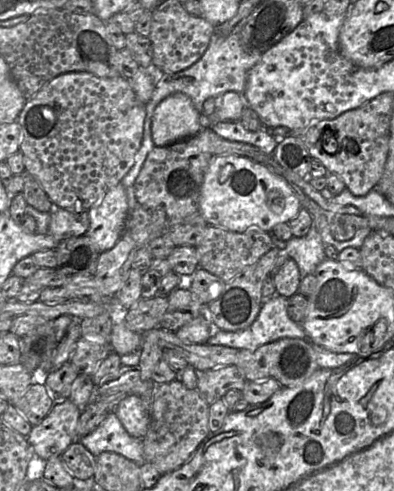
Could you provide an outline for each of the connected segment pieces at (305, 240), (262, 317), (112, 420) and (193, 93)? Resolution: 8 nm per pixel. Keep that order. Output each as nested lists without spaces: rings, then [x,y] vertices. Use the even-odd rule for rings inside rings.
[[[313,222],[305,236],[292,236],[283,247],[283,252],[297,263],[303,278],[308,274],[315,274],[317,266],[326,259],[324,245]]]
[[[275,294],[264,299],[256,320],[238,331],[215,331],[206,342],[237,350],[256,349],[283,338],[300,338],[308,341],[303,327],[288,316],[289,298]]]
[[[115,411],[108,413],[102,423],[79,442],[95,457],[102,452],[115,452],[138,466],[146,462],[142,439],[128,434]]]
[[[214,33],[210,44],[202,57],[192,66],[175,73],[164,73],[157,82],[151,99],[145,104],[146,115],[144,120],[144,130],[141,145],[135,155],[133,166],[121,180],[124,186],[129,210],[136,204],[134,183],[143,166],[149,152],[155,147],[152,140],[151,125],[152,116],[157,105],[171,94],[180,92],[186,94],[193,102],[194,107],[200,113],[204,101],[210,97],[222,96],[224,93],[233,91],[244,95],[248,73],[261,59],[260,52],[247,51],[240,42],[240,35],[224,37]]]

